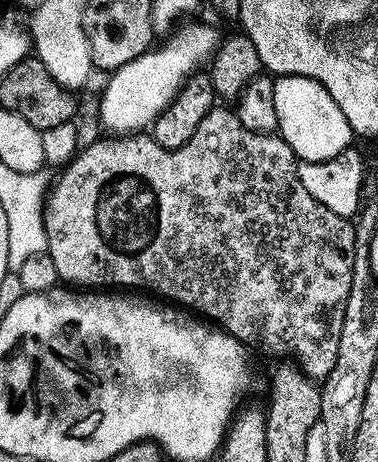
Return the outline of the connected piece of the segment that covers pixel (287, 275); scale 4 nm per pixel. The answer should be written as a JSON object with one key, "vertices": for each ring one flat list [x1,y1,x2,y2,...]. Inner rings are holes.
{"vertices":[[215,107,208,111,208,115,204,115,204,119,200,122,200,127,196,127,196,135,192,135,192,139,188,139,188,143,184,143,184,147,165,149,164,147,160,147,160,143,156,143,153,137,147,135,145,132,139,131,133,135,118,135,110,139,114,141,94,141,87,149,85,149,85,147,79,148,74,159,57,174,56,180,53,182,53,186,45,199,45,252,50,254,52,263,56,263,59,282,65,283,65,281,67,281,67,283,70,284,67,286,114,287,110,285,123,285,126,289,147,289,148,292,155,293,158,297,167,297,168,300,175,301,176,304,183,305,186,309,191,309,191,311,194,312,191,314,213,323,217,328,226,330,226,332,231,333,233,337,237,337,238,340,243,343,251,343,250,341,252,340,259,341,268,352,275,353,276,356,282,357,278,359,289,359,293,364,297,365,311,381,322,383,336,365,341,324,344,323,345,304,348,303,349,288,352,287,353,249,354,238,356,236,355,226,350,226,351,222,345,217,332,215,332,211,328,211,328,207,316,203,316,199,312,199,312,195,308,195,308,191,304,191,304,187,298,179,298,161,295,158,294,152,288,147,288,143,282,140,281,136,248,131,248,127,244,127,244,123,240,123,237,112,235,112,233,108,222,108,226,109]]}

